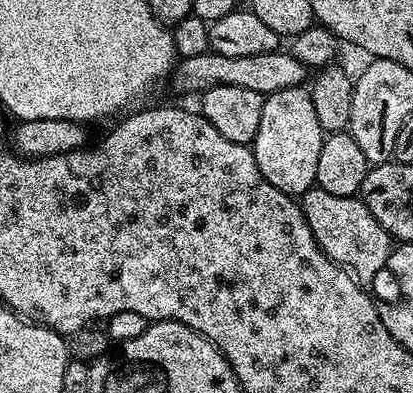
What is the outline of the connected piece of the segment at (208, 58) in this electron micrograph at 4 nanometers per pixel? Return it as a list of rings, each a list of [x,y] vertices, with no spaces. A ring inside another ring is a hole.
[[[286,49],[269,51],[268,53],[256,53],[249,57],[224,57],[220,53],[208,50],[200,53],[200,57],[178,59],[172,72],[172,80],[174,79],[174,87],[178,91],[201,93],[220,85],[236,85],[236,89],[252,89],[252,93],[260,93],[265,97],[272,93],[280,93],[280,89],[292,89],[293,87],[303,86],[307,82],[306,75],[308,79],[307,67],[300,61],[296,61],[296,57],[292,57],[289,50]]]

